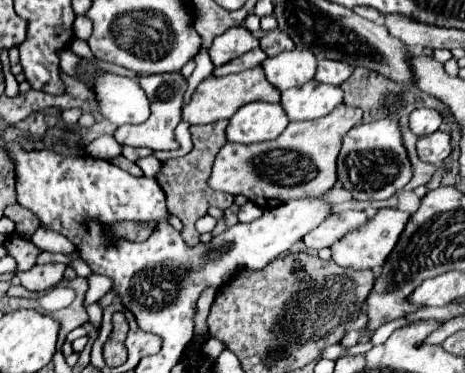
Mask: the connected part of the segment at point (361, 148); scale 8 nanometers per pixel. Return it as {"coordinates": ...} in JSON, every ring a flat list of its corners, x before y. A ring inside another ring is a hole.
{"coordinates":[[379,119,369,125,353,127,345,139,337,157,337,181,357,201,389,199,403,189,411,179,411,163,401,143,401,133,395,119]]}

